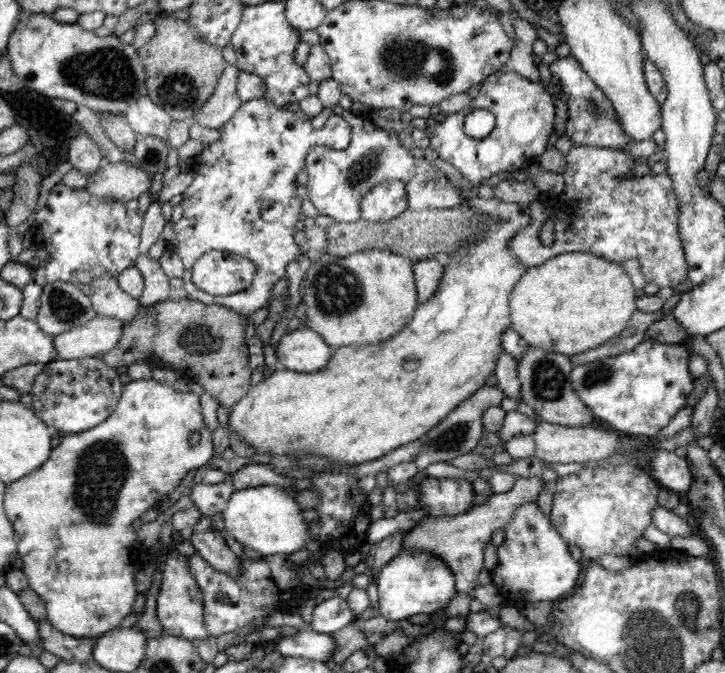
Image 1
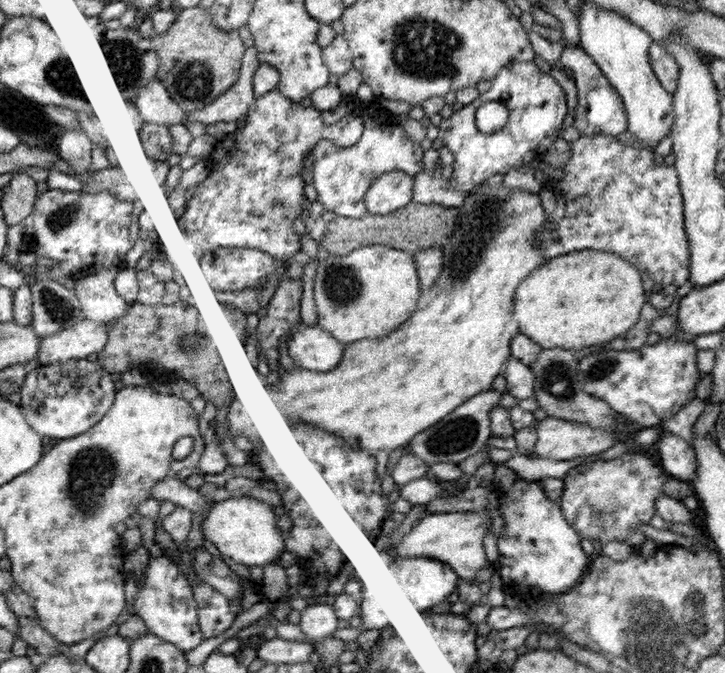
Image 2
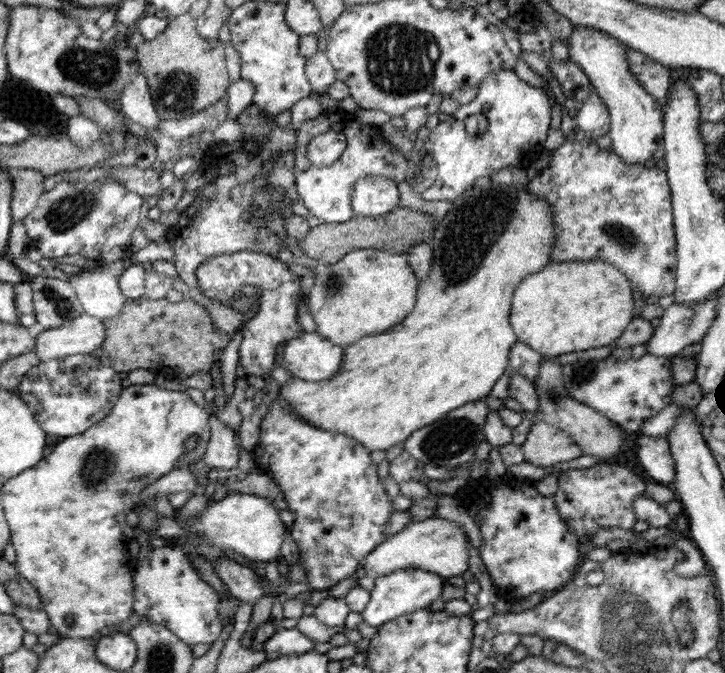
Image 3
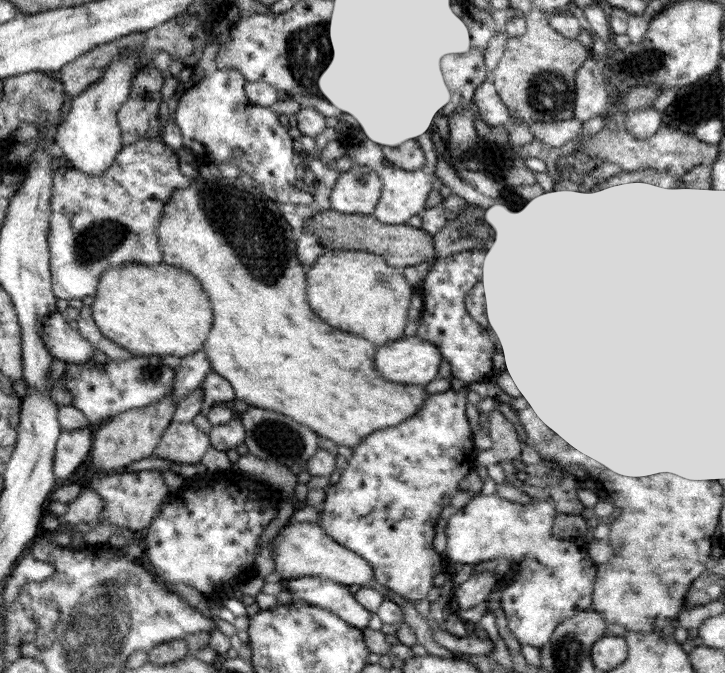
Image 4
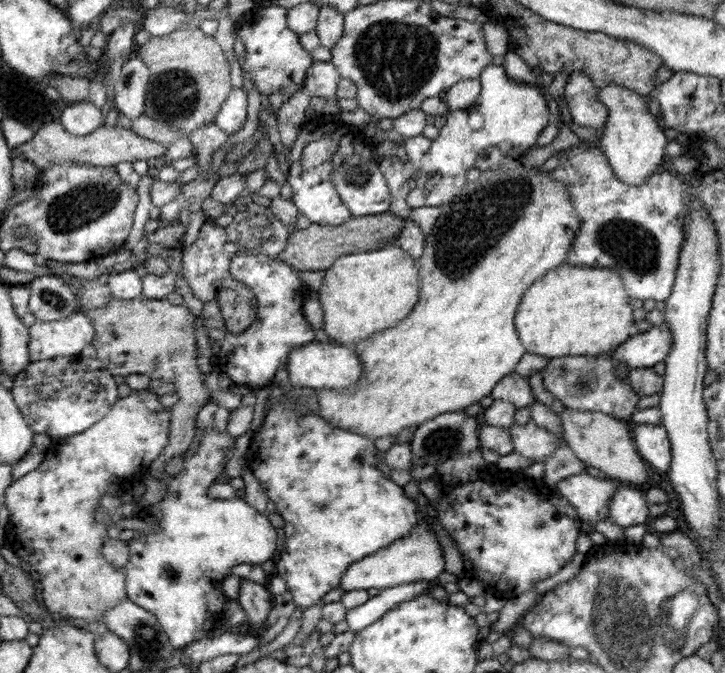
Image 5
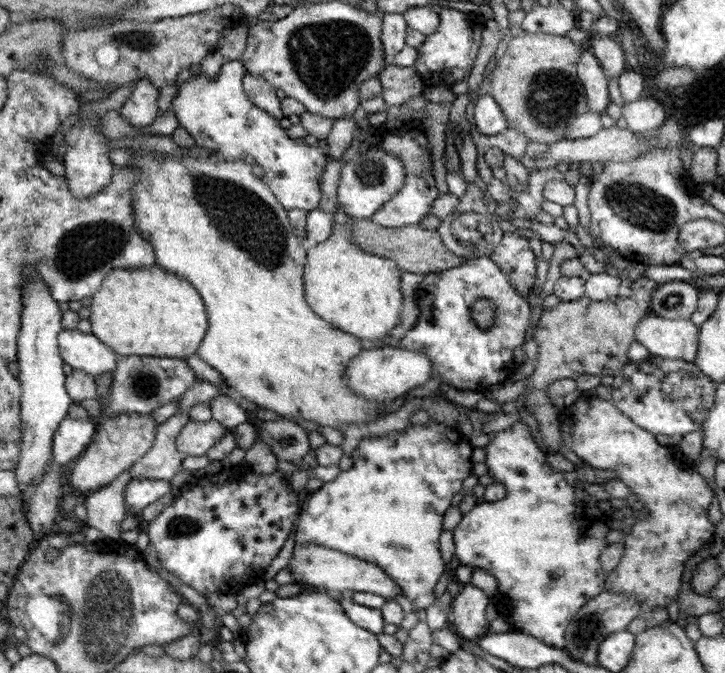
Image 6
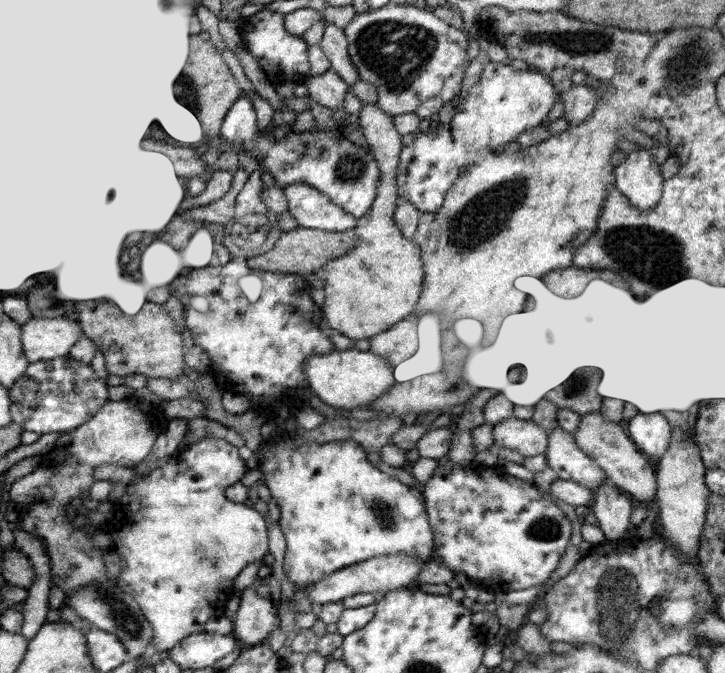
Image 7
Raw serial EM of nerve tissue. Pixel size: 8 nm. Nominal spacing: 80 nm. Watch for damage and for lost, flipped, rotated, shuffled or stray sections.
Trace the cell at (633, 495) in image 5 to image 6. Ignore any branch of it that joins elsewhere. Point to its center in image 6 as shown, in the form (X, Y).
(105, 508)

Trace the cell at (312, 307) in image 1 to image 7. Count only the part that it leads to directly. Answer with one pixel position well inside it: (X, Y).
(378, 284)

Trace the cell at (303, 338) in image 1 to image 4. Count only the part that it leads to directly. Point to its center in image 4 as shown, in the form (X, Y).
(411, 360)

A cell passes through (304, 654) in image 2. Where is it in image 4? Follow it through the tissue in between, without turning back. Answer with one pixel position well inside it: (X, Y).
(470, 645)

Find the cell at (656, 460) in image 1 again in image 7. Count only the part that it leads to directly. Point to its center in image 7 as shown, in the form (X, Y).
(650, 432)

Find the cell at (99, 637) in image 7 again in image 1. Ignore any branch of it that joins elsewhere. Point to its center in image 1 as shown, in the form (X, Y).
(122, 651)

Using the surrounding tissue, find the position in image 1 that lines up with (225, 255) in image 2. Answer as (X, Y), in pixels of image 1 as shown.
(217, 260)

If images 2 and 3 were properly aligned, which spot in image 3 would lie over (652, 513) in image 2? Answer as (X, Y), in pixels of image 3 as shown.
(641, 520)

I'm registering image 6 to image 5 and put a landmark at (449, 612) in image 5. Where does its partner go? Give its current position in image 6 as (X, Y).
(275, 612)

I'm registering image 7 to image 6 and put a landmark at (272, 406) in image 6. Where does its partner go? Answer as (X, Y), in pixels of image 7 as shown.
(452, 406)

